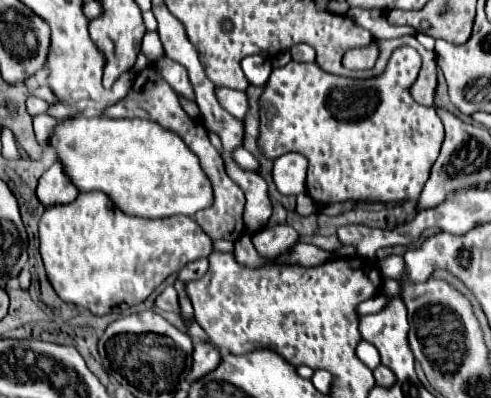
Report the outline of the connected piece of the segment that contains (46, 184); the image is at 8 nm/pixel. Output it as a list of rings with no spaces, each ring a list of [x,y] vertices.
[[[56,161],[42,177],[36,189],[36,197],[44,207],[72,203],[78,197],[78,189],[68,183],[68,177],[62,171],[62,165]]]

